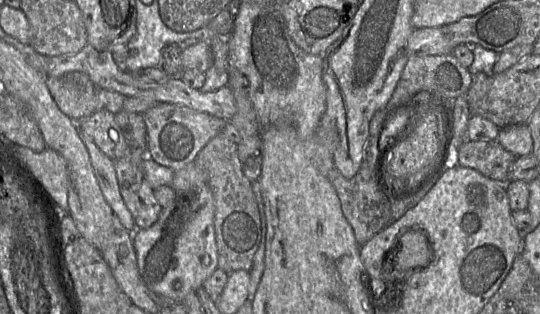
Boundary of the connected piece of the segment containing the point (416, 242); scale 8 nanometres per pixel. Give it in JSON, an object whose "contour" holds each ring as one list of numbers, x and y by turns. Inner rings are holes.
{"contour":[[408,230,396,242,396,254,392,260,395,272,414,273,416,267,426,267,432,259,430,244,423,232]]}

